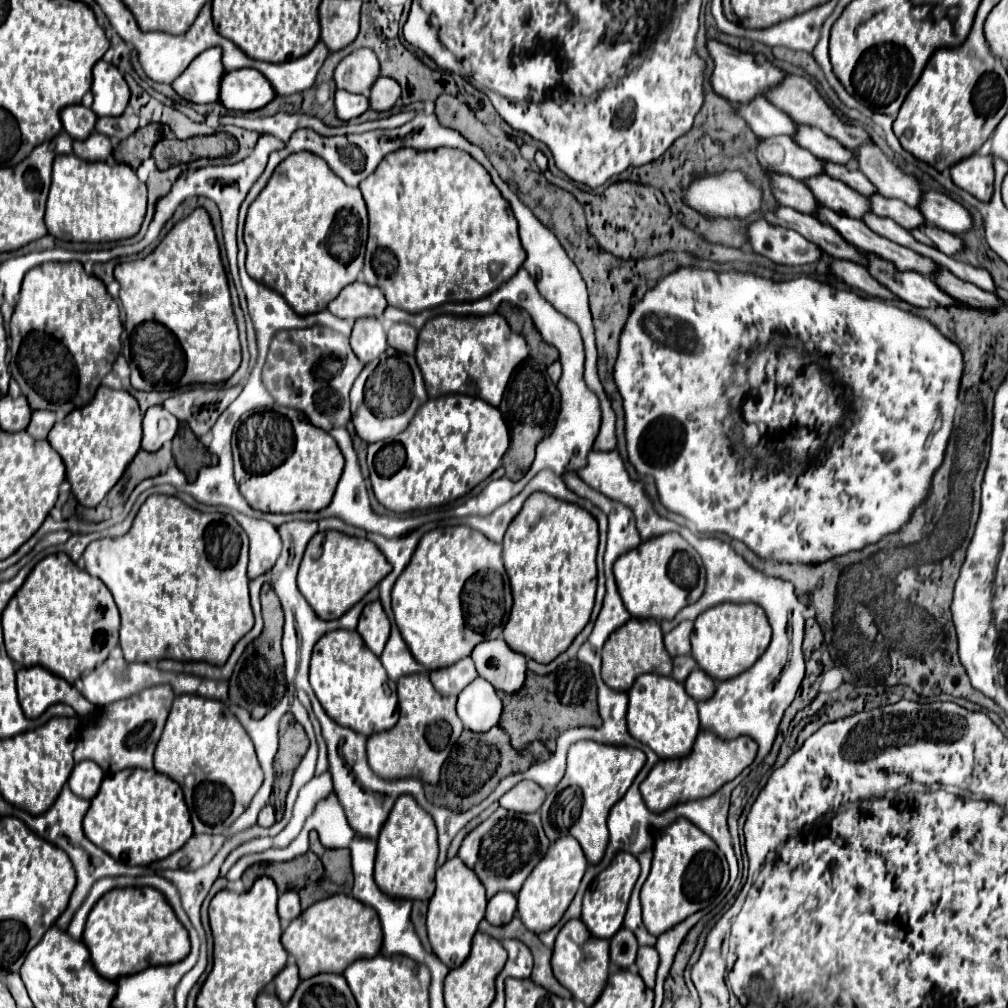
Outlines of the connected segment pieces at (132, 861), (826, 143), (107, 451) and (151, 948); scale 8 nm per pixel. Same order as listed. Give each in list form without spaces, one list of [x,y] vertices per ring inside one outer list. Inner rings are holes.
[[[126,768],[116,774],[108,774],[104,778],[100,792],[94,796],[84,816],[84,834],[88,836],[90,842],[94,842],[98,848],[108,852],[118,862],[130,866],[140,866],[140,864],[144,866],[180,850],[186,844],[186,840],[192,836],[192,822],[188,816],[188,806],[184,804],[184,794],[180,784],[176,784],[168,776],[162,776],[156,770]]]
[[[800,124],[794,140],[802,148],[810,150],[814,156],[820,156],[822,160],[828,160],[828,162],[834,162],[834,164],[848,166],[848,164],[852,164],[852,160],[856,160],[856,154],[852,150],[844,148],[840,142],[836,142],[834,138],[826,136],[822,130],[812,128],[812,126]]]
[[[100,386],[96,390],[96,396],[86,406],[82,406],[78,410],[72,410],[62,422],[54,424],[52,432],[48,434],[48,442],[62,456],[62,460],[66,464],[66,480],[72,484],[72,492],[78,498],[78,502],[82,506],[94,508],[106,498],[110,488],[120,480],[126,466],[130,464],[130,460],[140,450],[142,412],[140,412],[138,400],[126,390],[112,390],[108,386]]]
[[[116,888],[106,892],[92,908],[82,942],[88,946],[94,968],[108,980],[134,974],[158,964],[174,964],[188,956],[188,930],[180,924],[170,904],[156,888]]]

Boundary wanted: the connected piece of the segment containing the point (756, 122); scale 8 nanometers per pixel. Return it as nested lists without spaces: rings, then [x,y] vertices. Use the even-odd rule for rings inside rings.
[[[756,98],[750,104],[734,104],[734,106],[740,112],[740,116],[750,124],[750,128],[762,138],[782,134],[792,136],[792,132],[796,130],[796,122],[788,114],[780,112],[780,108],[770,104],[766,98]]]

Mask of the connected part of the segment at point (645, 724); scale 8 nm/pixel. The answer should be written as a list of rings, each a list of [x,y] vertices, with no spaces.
[[[642,674],[636,678],[634,686],[628,692],[628,732],[640,740],[642,744],[650,746],[660,758],[682,758],[692,750],[694,738],[700,730],[696,700],[692,700],[684,684],[676,682],[674,678],[660,676],[660,674]]]

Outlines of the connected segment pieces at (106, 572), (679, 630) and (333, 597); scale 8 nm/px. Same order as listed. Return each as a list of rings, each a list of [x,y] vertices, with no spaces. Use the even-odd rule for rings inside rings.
[[[152,494],[148,496],[148,500],[140,506],[132,528],[118,538],[100,538],[94,540],[92,544],[88,544],[88,548],[84,550],[84,566],[86,570],[100,578],[112,592],[120,616],[122,616],[122,628],[120,628],[120,646],[124,650],[124,658],[128,662],[156,662],[160,658],[172,658],[172,660],[182,660],[182,662],[208,662],[208,664],[216,664],[222,666],[234,644],[252,630],[254,624],[254,614],[252,614],[252,606],[250,606],[250,594],[248,594],[248,576],[246,576],[246,566],[248,566],[248,536],[246,532],[240,528],[240,524],[236,524],[236,520],[230,514],[206,514],[206,512],[198,512],[192,510],[190,506],[186,506],[182,500],[174,498],[174,496],[164,496],[164,494]]]
[[[684,620],[682,624],[678,624],[672,632],[668,632],[668,634],[664,636],[666,650],[668,650],[668,654],[670,654],[672,658],[690,652],[690,634],[692,634],[692,628],[694,628],[694,622]]]
[[[338,530],[318,532],[304,552],[298,572],[298,588],[322,620],[334,620],[362,600],[390,572],[392,566],[370,540],[348,536]]]

